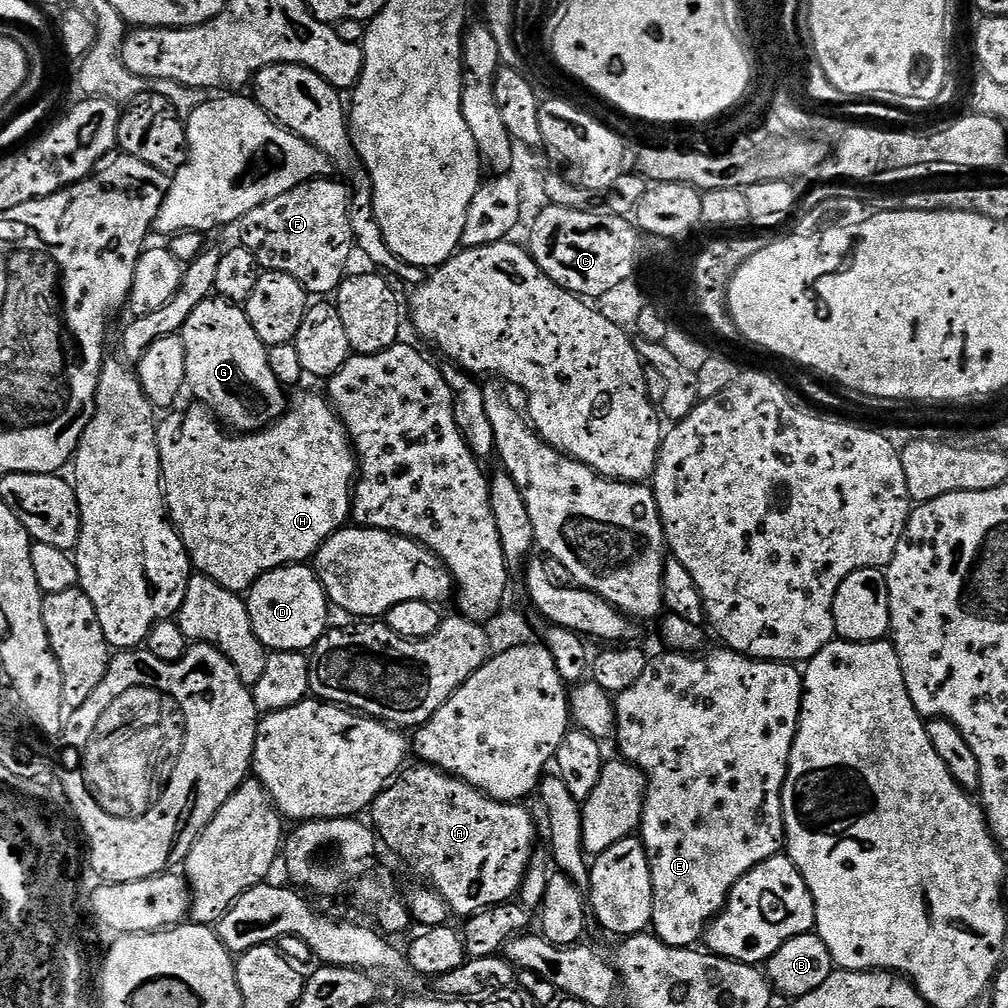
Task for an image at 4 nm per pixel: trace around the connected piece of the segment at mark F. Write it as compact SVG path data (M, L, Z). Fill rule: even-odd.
M339 179L307 180L302 186L294 186L294 190L286 190L286 194L278 194L278 198L270 198L270 202L258 206L258 210L250 210L250 214L244 216L243 247L251 250L261 269L290 274L313 297L327 297L324 296L327 292L328 295L335 293L340 287L349 271L348 259L351 258L352 252L354 253L349 207L349 189Z

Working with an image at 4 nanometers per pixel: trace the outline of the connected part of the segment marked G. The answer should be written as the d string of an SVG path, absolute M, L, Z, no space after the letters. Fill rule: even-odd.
M223 298L203 300L194 314L186 318L186 326L182 333L186 346L186 384L197 396L199 403L207 408L221 425L240 434L260 432L270 428L289 407L289 397L284 397L285 385L278 382L274 370L270 368L268 357L269 345L258 338L254 326L250 322L247 311L239 303Z

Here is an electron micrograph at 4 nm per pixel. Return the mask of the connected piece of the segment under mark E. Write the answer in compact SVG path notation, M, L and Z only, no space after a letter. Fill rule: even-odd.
M671 650L665 651L665 656L660 656L653 659L646 666L646 674L642 674L642 678L638 682L634 682L634 686L630 686L630 690L619 693L615 697L616 701L616 730L614 733L615 739L620 739L619 755L625 761L635 764L647 776L647 797L644 800L643 819L639 825L639 835L644 842L644 849L648 851L648 861L650 862L650 870L652 871L652 922L650 925L651 931L662 942L666 942L675 948L690 948L699 945L702 937L707 933L708 925L712 923L717 914L722 911L724 904L728 901L728 895L732 892L732 888L741 878L747 876L750 870L754 870L754 866L758 866L762 862L766 862L771 856L781 855L782 849L785 847L784 839L784 815L782 814L782 790L786 782L786 774L788 773L788 763L790 762L790 750L794 746L794 738L796 731L800 725L800 714L804 707L804 677L801 669L792 662L781 662L779 660L751 660L749 656L741 656L738 652L731 650L723 650L724 652L712 652L709 656L705 654L685 654L683 652L674 652Z

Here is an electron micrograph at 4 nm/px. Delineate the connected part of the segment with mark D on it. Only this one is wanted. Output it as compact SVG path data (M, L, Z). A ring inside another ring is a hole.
M307 563L288 564L285 568L275 568L262 574L248 589L246 603L250 622L254 626L254 634L258 634L258 642L272 652L303 652L316 647L316 643L324 637L330 627L328 621L328 608L330 601L320 579L316 577L315 567Z

